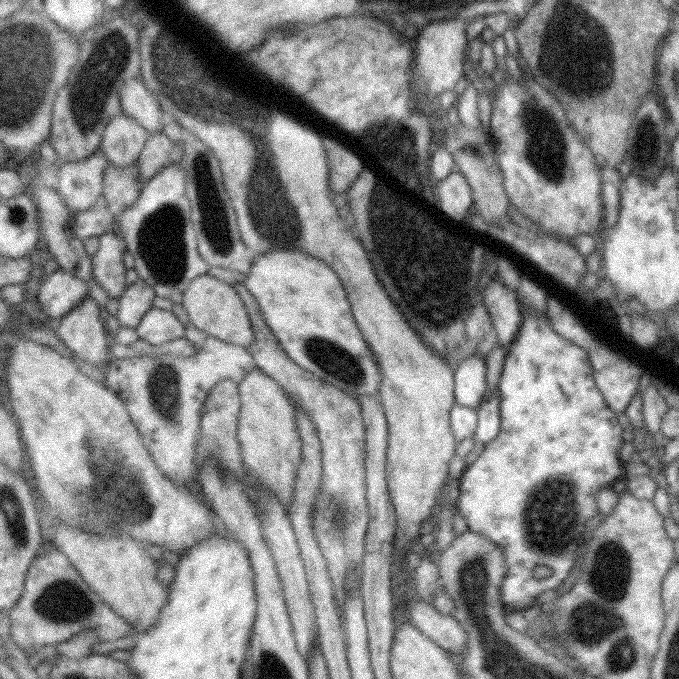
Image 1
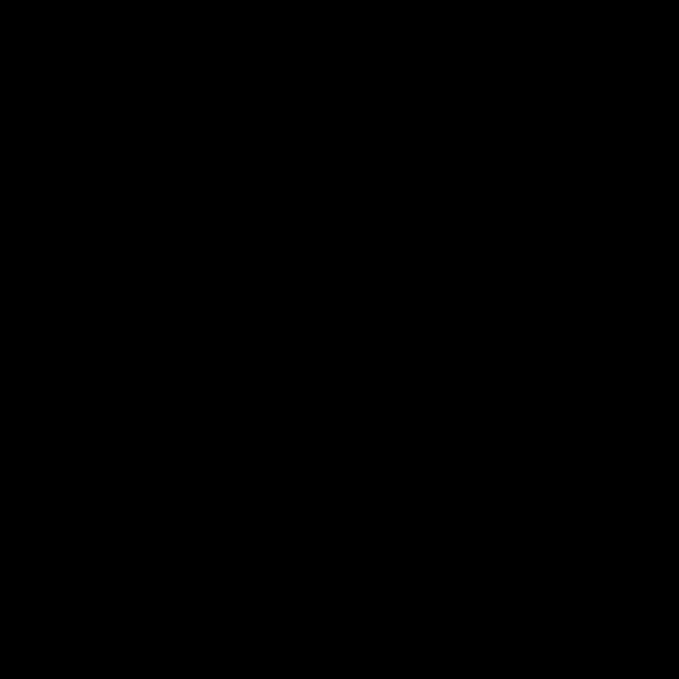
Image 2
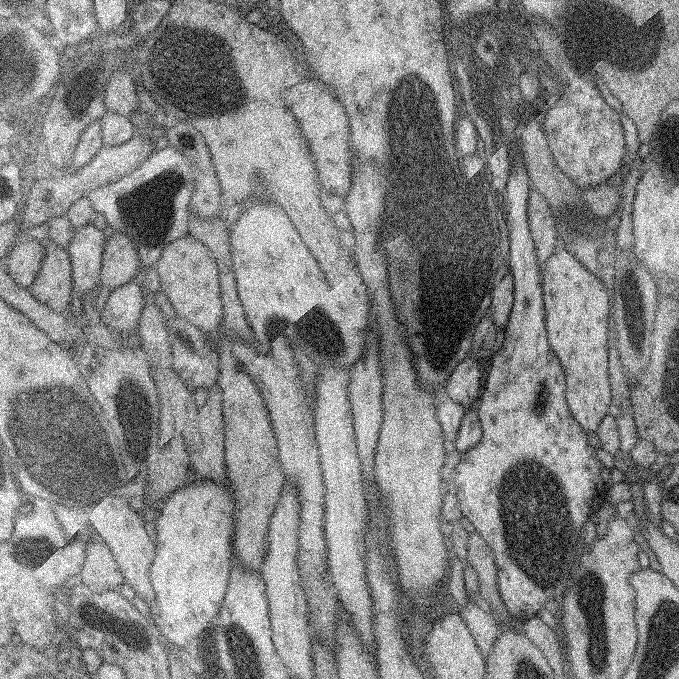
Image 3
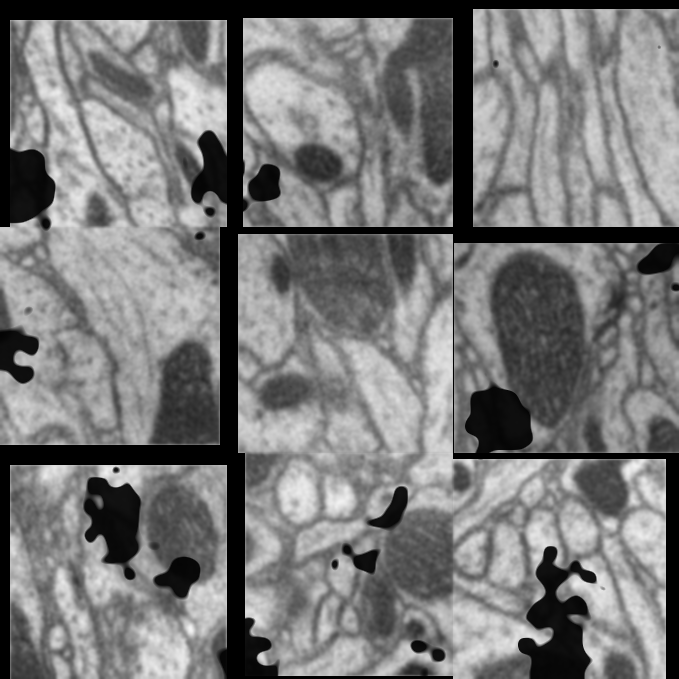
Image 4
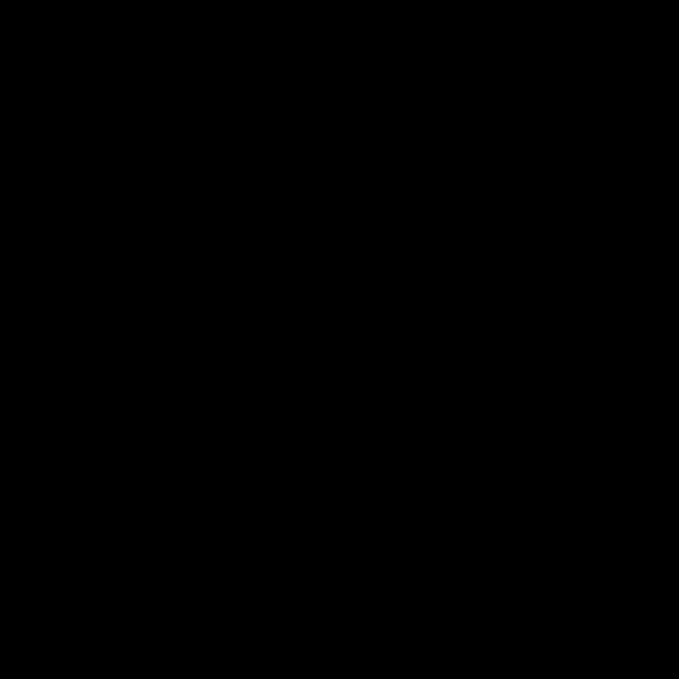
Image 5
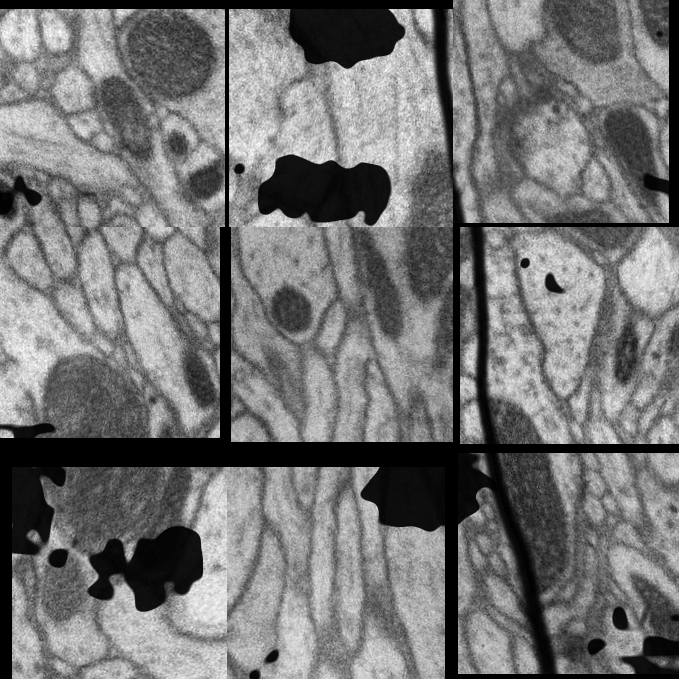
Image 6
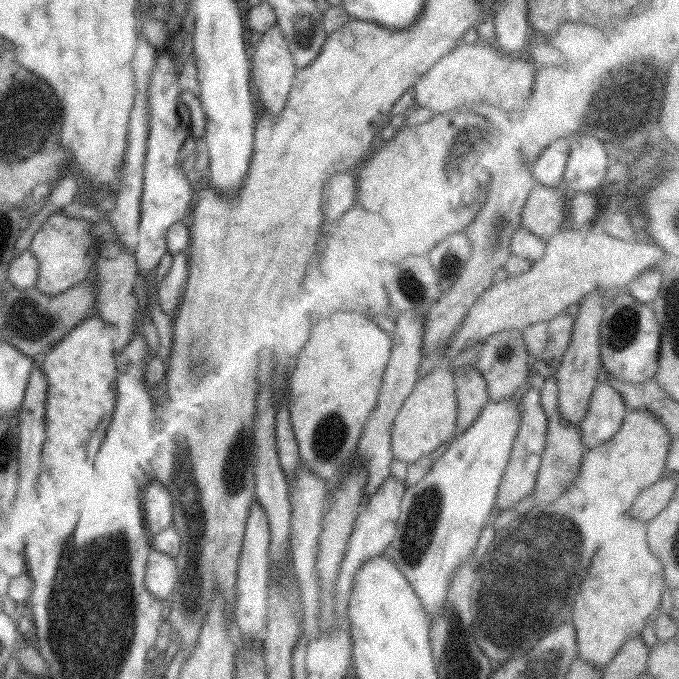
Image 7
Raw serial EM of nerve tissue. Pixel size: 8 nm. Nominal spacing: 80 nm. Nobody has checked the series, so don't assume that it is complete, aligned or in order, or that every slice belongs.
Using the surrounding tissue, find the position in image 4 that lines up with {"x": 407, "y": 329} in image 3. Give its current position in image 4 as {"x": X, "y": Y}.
{"x": 404, "y": 141}

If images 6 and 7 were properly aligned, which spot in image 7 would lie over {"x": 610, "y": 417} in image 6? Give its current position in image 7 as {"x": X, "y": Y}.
{"x": 11, "y": 495}

